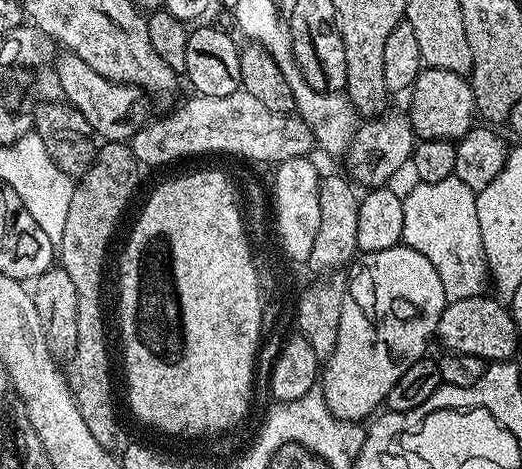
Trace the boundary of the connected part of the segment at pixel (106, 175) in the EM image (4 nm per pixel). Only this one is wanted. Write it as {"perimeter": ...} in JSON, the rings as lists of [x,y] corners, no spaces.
{"perimeter":[[[103,142],[95,151],[91,167],[75,182],[65,233],[57,243],[58,261],[77,288],[77,340],[65,377],[81,416],[85,416],[85,424],[89,424],[89,432],[106,447],[110,447],[115,438],[115,398],[111,395],[111,362],[103,339],[103,302],[99,299],[103,294],[103,261],[107,258],[107,245],[115,234],[115,225],[127,201],[135,194],[139,173],[141,167],[131,154],[130,145]]]}

